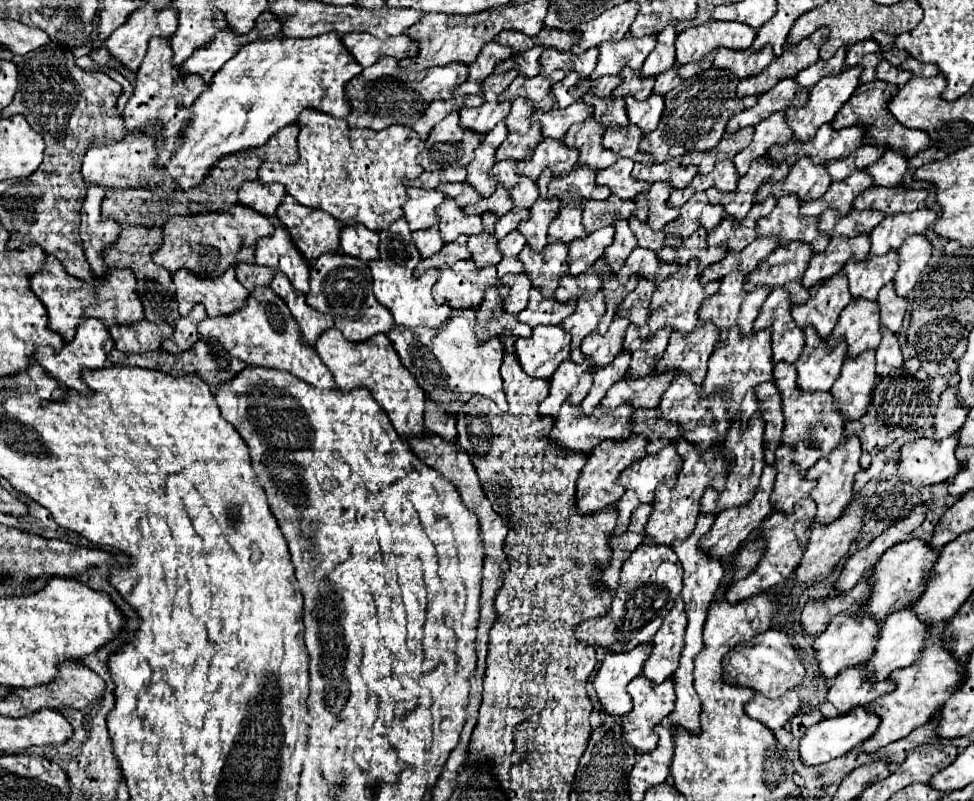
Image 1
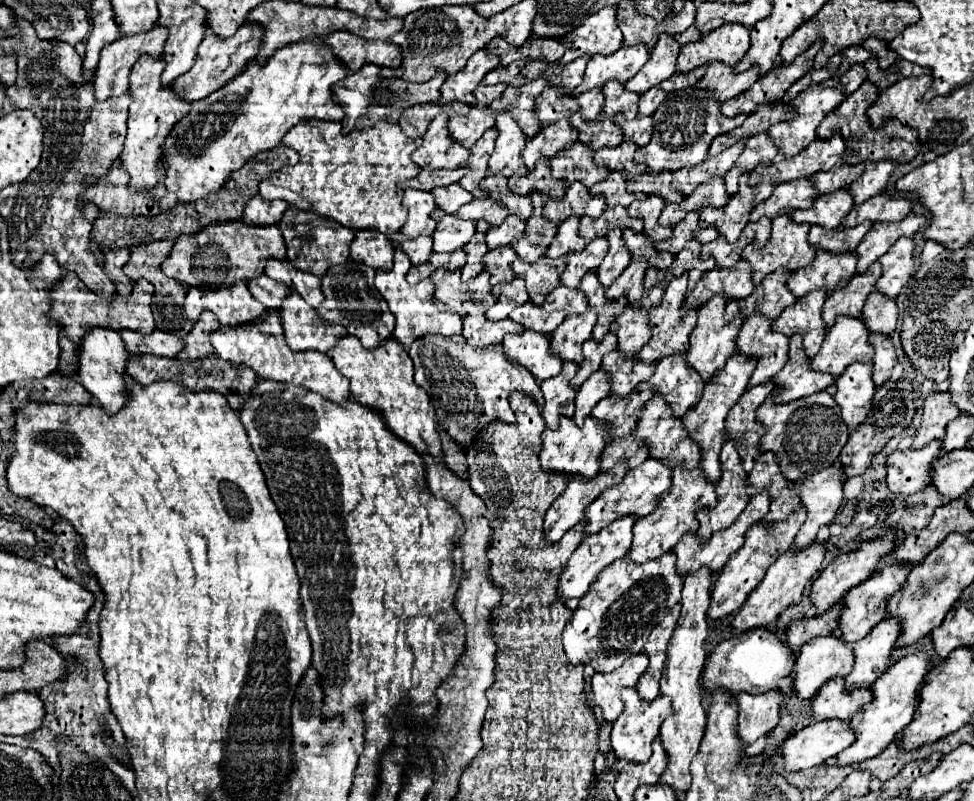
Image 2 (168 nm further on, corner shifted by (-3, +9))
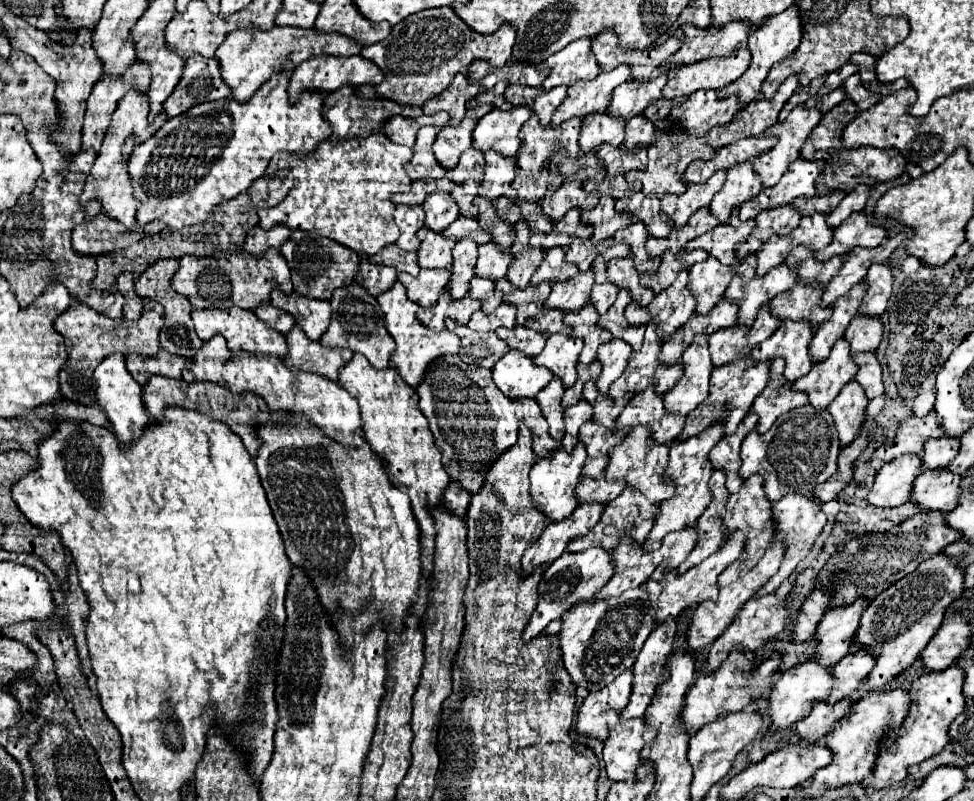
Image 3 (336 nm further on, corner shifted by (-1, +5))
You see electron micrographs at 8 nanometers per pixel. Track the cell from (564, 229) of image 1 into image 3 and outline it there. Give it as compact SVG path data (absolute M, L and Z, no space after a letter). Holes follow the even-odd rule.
M555 246L553 250L545 252L545 260L533 274L531 284L537 284L541 280L551 280L551 282L567 280L567 278L573 278L577 272L579 272L577 266L573 266L571 262L565 262L565 250L561 250L561 246Z

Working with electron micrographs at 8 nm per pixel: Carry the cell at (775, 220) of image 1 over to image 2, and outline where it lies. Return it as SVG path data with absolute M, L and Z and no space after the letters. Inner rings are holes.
M777 216L773 220L771 240L761 250L747 246L741 252L741 260L747 260L751 264L751 274L753 274L751 278L753 278L755 286L759 286L759 282L765 278L765 274L771 274L777 268L785 268L787 272L793 272L793 270L799 270L803 266L809 266L809 262L815 258L817 250L813 246L807 246L807 230L809 230L809 226L799 226L799 224L791 222L789 216Z

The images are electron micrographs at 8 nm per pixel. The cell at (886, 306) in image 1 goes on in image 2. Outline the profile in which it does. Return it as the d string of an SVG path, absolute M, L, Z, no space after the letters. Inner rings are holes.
M871 292L861 314L865 328L875 334L893 334L897 324L897 304L889 298L881 298L879 292Z

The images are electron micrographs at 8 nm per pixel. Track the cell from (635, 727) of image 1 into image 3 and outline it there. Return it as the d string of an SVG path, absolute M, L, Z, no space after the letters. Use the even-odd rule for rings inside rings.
M607 712L609 724L609 738L605 740L603 748L603 762L607 768L607 776L611 780L629 780L637 778L635 770L643 764L641 750L647 744L653 744L657 736L657 728L649 726L645 718L633 718L621 722L619 712Z

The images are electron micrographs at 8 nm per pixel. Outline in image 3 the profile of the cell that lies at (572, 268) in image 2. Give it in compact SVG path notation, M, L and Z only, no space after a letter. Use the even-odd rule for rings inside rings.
M589 268L585 274L577 274L569 282L553 282L551 294L545 300L545 308L559 308L563 312L579 310L591 292L591 286L595 282L595 270Z

